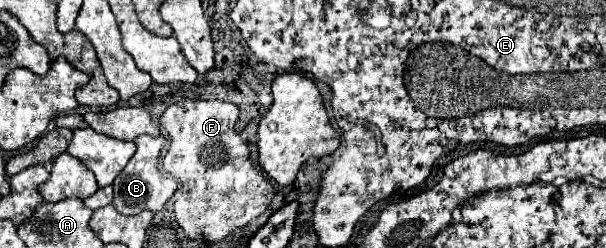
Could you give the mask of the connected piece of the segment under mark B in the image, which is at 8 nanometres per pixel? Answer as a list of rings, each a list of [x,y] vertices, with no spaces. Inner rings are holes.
[[[140,135],[134,139],[134,143],[138,147],[134,157],[128,161],[124,171],[112,183],[112,187],[114,187],[114,201],[112,203],[124,215],[138,215],[144,209],[150,209],[156,213],[174,195],[174,191],[178,187],[178,183],[170,175],[162,175],[158,169],[158,159],[160,159],[160,153],[166,145],[166,139],[162,135],[158,135],[158,137]]]

